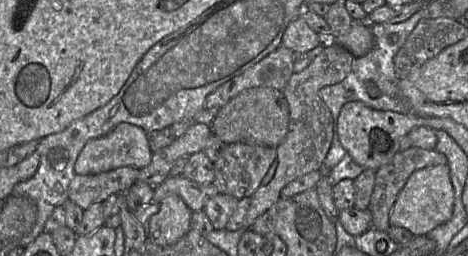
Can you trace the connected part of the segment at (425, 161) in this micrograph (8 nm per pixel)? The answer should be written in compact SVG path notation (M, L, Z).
M412 146L397 152L392 160L375 171L374 189L368 210L372 227L386 232L389 213L411 174L425 167L446 165L447 157L435 150Z

